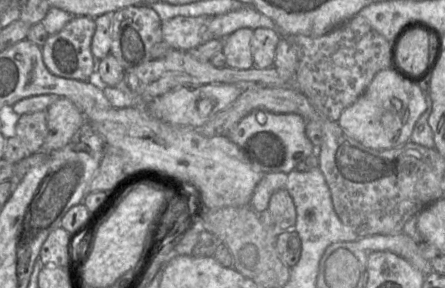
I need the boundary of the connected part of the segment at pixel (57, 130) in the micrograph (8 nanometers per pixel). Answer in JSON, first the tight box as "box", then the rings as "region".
{"box":[40,97,85,153],"region":[[[60,97],[47,109],[48,134],[40,152],[51,153],[71,142],[85,122],[83,113],[67,98]]]}

